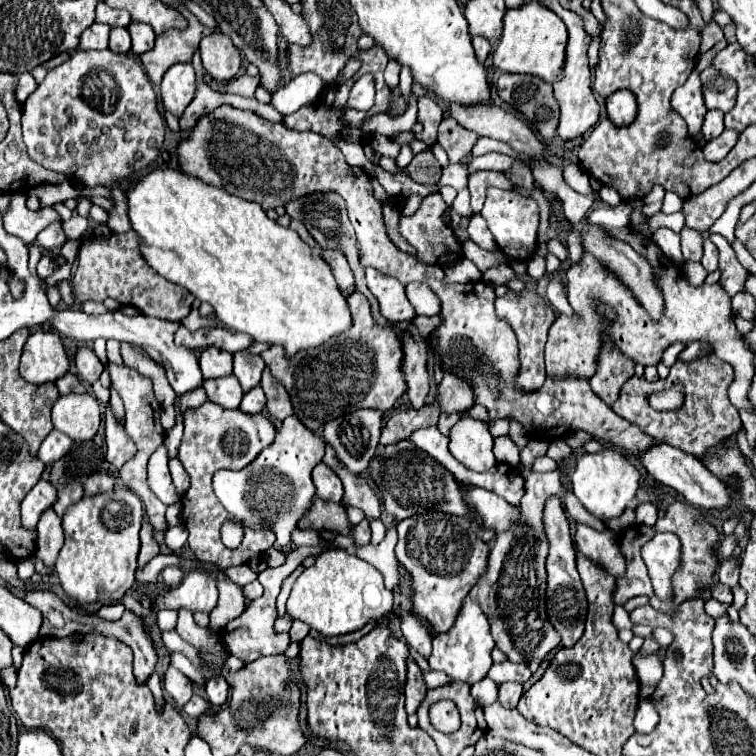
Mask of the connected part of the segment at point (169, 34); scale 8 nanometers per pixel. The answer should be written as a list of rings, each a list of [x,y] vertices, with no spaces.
[[[178,6],[175,9],[186,17],[188,27],[184,31],[178,31],[178,29],[164,31],[162,35],[156,37],[156,45],[144,55],[140,55],[146,75],[154,85],[160,85],[162,75],[168,71],[168,67],[176,63],[190,63],[200,39],[212,33],[212,29],[202,27],[200,21],[184,6]]]

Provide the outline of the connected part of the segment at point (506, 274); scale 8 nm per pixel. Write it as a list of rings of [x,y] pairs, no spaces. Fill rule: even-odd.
[[[500,261],[500,263],[496,263],[494,267],[488,269],[488,273],[482,277],[482,281],[484,281],[484,283],[492,281],[492,287],[498,287],[498,285],[508,283],[508,281],[514,279],[514,277],[516,277],[516,273],[510,269],[510,265],[508,265],[506,261]]]

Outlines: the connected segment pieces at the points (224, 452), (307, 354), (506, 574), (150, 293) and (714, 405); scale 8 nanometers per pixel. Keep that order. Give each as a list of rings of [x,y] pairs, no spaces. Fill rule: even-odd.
[[[206,401],[202,407],[186,411],[184,415],[184,437],[180,445],[180,461],[190,475],[190,489],[182,497],[182,521],[188,529],[188,543],[194,557],[202,563],[214,563],[222,569],[222,563],[236,563],[236,553],[224,547],[220,541],[220,527],[228,519],[228,513],[216,501],[212,493],[212,477],[220,469],[240,471],[250,465],[258,451],[266,449],[276,435],[276,427],[262,415],[246,415],[240,409],[222,409],[216,403]]]
[[[358,291],[348,299],[348,309],[352,313],[352,325],[344,333],[328,339],[324,349],[314,347],[300,351],[292,355],[292,359],[286,355],[282,345],[272,345],[262,353],[262,359],[270,367],[272,375],[284,383],[294,405],[294,415],[310,431],[318,431],[348,411],[364,407],[388,411],[408,389],[402,371],[402,335],[396,325],[388,323],[388,327],[380,327],[372,317],[370,301]]]
[[[562,471],[552,473],[532,473],[526,475],[526,493],[518,505],[518,519],[502,533],[496,535],[496,541],[488,555],[486,573],[478,579],[476,601],[482,605],[484,615],[490,621],[496,647],[508,655],[512,663],[524,663],[532,673],[538,669],[542,659],[560,643],[560,635],[548,621],[546,613],[546,555],[548,555],[548,537],[544,533],[544,505],[550,497],[556,495],[558,487],[564,487],[560,477]]]
[[[134,231],[112,233],[106,239],[88,237],[82,241],[74,275],[74,297],[78,303],[86,299],[104,301],[106,297],[112,297],[120,305],[132,305],[144,315],[178,323],[188,317],[194,303],[194,295],[186,293],[184,287],[166,283],[166,279],[154,275],[154,271],[146,267],[146,261],[138,255],[138,235],[134,235]]]
[[[708,353],[708,355],[692,359],[692,361],[678,359],[672,365],[670,375],[684,375],[684,379],[680,379],[680,383],[686,387],[686,407],[682,411],[664,411],[664,413],[654,411],[646,403],[646,395],[650,393],[650,387],[655,392],[656,383],[653,382],[650,385],[643,376],[632,376],[632,379],[628,379],[624,383],[616,403],[612,405],[612,411],[616,415],[628,419],[630,423],[638,425],[646,435],[656,437],[678,449],[686,449],[686,453],[694,455],[694,457],[706,455],[718,441],[732,437],[742,427],[738,409],[728,399],[728,387],[734,379],[734,369],[726,361],[718,359],[714,353]]]

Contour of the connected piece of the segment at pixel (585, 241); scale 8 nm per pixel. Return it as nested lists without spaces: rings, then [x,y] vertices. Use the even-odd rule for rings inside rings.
[[[590,225],[588,231],[582,235],[582,245],[584,251],[592,253],[594,257],[598,257],[608,269],[614,269],[614,275],[622,277],[624,283],[628,283],[628,289],[636,295],[636,299],[646,307],[646,311],[650,313],[650,317],[654,321],[658,321],[662,317],[662,295],[654,283],[654,275],[652,275],[652,267],[650,263],[646,263],[646,259],[638,257],[638,253],[632,251],[632,247],[628,243],[620,243],[618,239],[608,237],[600,225]]]

